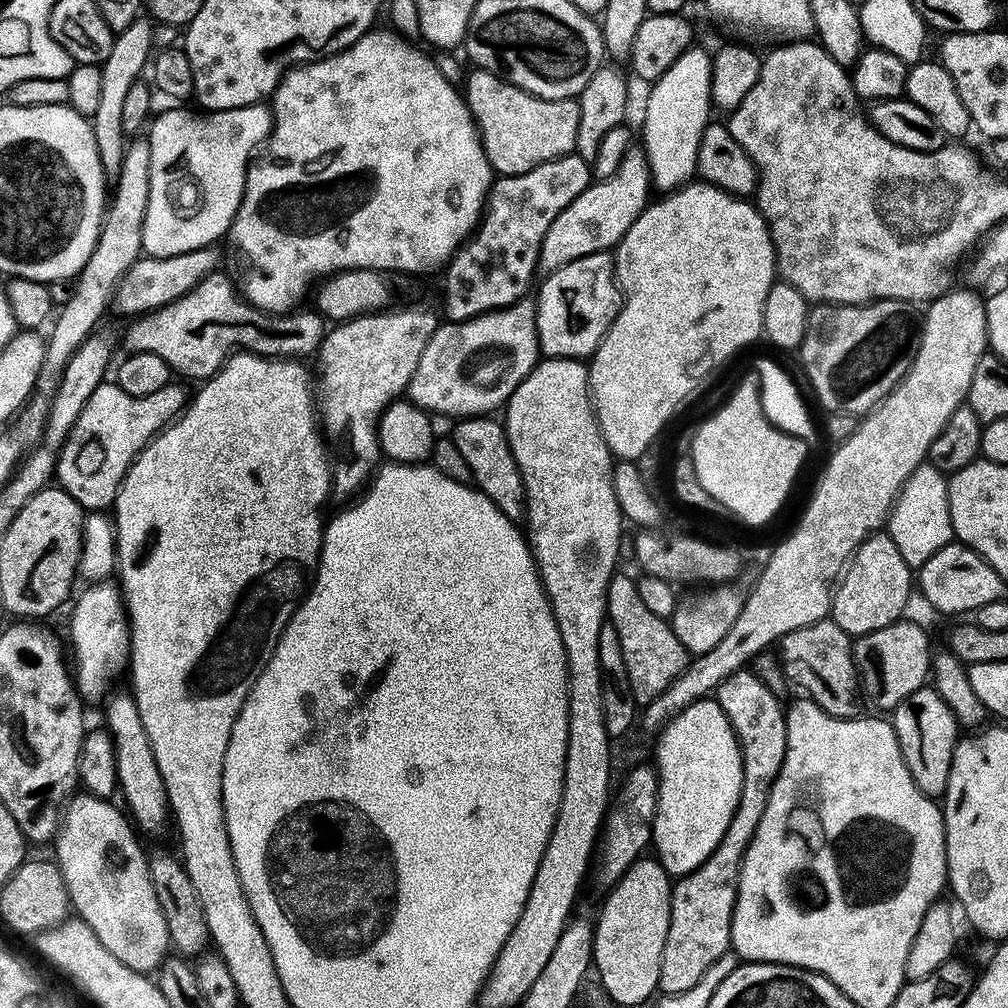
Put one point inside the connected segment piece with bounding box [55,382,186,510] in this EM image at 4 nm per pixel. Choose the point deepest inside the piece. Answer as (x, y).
(112, 421)

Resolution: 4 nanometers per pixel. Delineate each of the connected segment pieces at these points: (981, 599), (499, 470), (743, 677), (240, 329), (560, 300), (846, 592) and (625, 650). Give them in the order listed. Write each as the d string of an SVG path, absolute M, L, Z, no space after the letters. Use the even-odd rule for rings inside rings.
M953 542L942 546L918 570L918 592L928 599L932 608L940 612L968 612L975 614L986 602L1005 599L1006 586L997 572L973 548Z
M491 415L487 416L469 416L467 418L460 418L455 421L456 424L450 432L450 438L454 442L454 446L458 446L462 458L470 466L472 471L472 478L475 487L483 492L486 498L490 498L490 502L494 502L494 506L502 514L506 514L509 520L516 522L525 515L526 505L524 502L524 488L520 478L520 472L514 462L514 456L508 445L508 439L504 433L504 425L499 419L493 418Z
M747 667L739 668L730 674L717 686L714 699L720 709L726 714L730 726L734 730L736 740L740 744L740 757L742 758L742 790L738 798L738 806L730 818L724 831L724 837L718 846L694 871L679 877L672 884L672 913L670 914L670 928L666 934L666 946L662 950L662 970L660 971L659 991L665 996L678 995L680 992L690 990L714 962L718 962L729 951L732 941L732 917L736 904L736 879L740 876L740 863L745 863L748 843L754 838L758 830L758 822L762 810L768 801L774 778L782 768L786 756L786 712L780 708L780 698L773 692L755 671Z
M223 271L211 272L204 280L198 282L186 295L170 302L166 306L157 308L155 312L149 312L133 319L132 324L126 328L126 344L128 340L129 353L149 352L158 354L172 369L173 373L184 376L193 376L196 382L203 382L210 376L216 375L225 360L237 350L252 352L255 356L267 356L269 358L305 358L311 354L319 353L320 344L324 340L326 321L319 312L293 311L291 314L273 314L255 308L243 299L234 287L233 281L228 280L222 274Z
M611 251L586 254L558 270L547 273L540 284L540 293L534 296L536 306L536 333L540 351L548 358L579 360L591 357L607 334L609 326L620 313L622 293L616 282L616 262Z
M877 530L852 553L832 593L830 619L852 637L865 636L890 626L905 615L908 595L914 592L914 572L887 531Z
M613 575L606 590L606 620L618 633L618 646L622 646L622 662L628 679L628 691L637 705L646 706L658 698L680 675L688 669L690 653L675 637L669 621L654 614L638 598L633 577Z

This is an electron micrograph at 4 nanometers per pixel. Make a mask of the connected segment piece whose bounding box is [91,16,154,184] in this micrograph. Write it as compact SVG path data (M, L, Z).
M137 17L126 30L117 33L110 56L100 66L102 74L101 101L98 110L92 117L92 132L95 134L95 145L98 146L99 160L102 162L105 181L114 184L121 172L122 158L126 147L126 133L122 130L123 100L126 99L130 86L137 83L137 76L147 67L153 53L152 46L153 23L145 17Z

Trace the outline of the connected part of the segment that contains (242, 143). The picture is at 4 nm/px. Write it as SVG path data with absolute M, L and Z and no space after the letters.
M264 102L198 114L182 108L172 106L172 109L160 113L156 118L154 116L146 134L150 146L150 197L143 223L143 253L147 256L176 257L217 243L216 240L231 229L241 205L245 174L253 154L272 132L271 107Z

